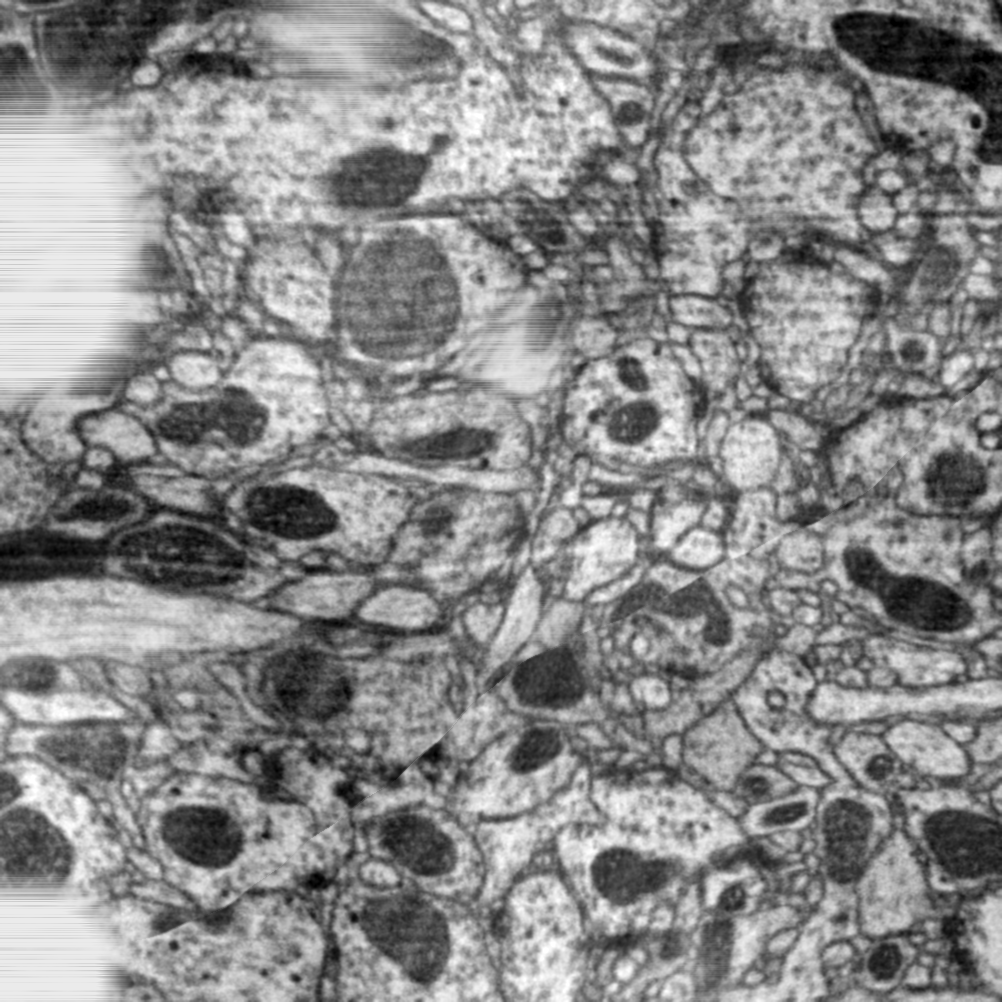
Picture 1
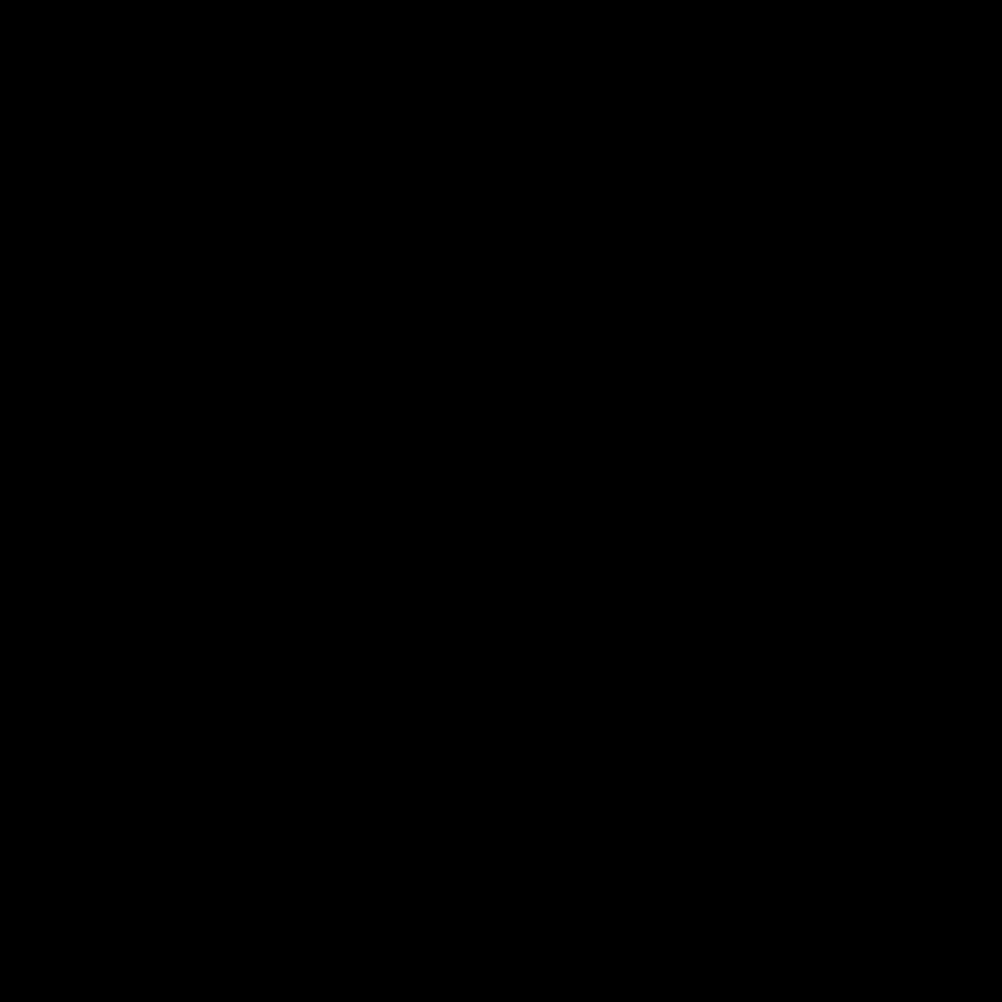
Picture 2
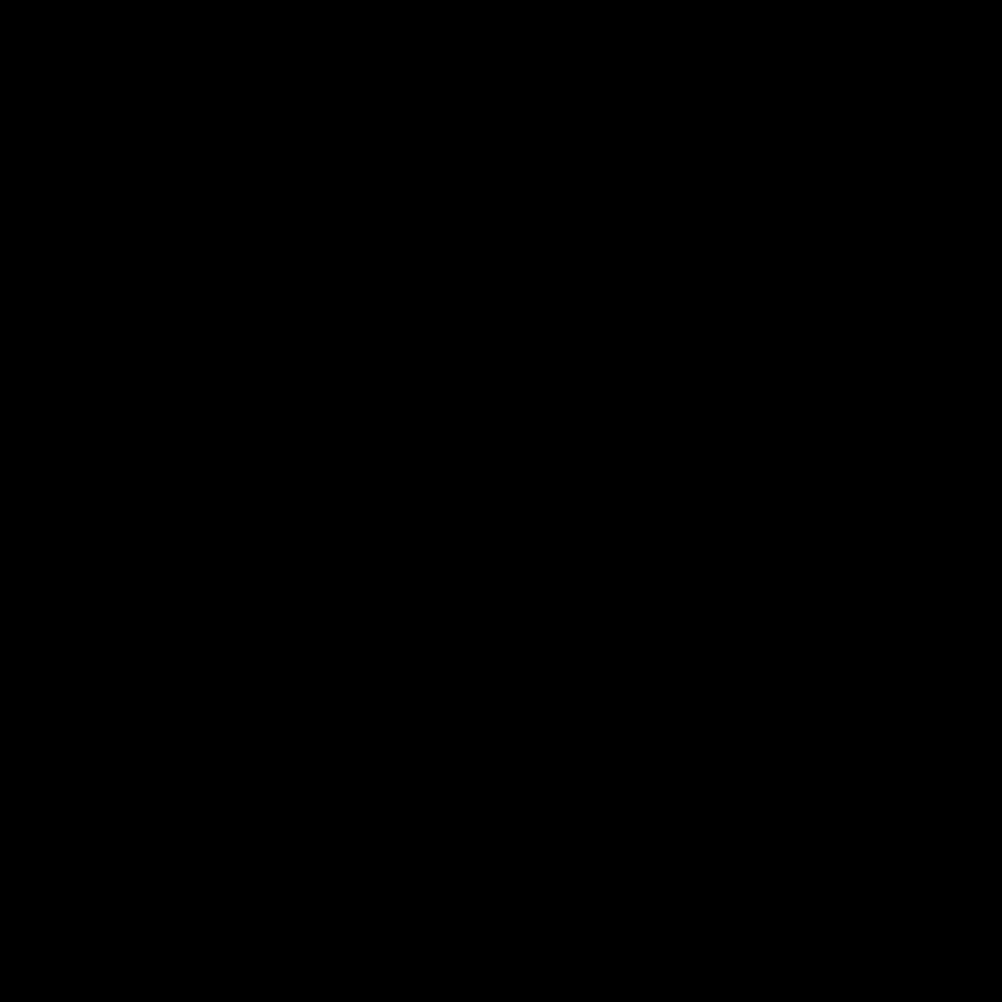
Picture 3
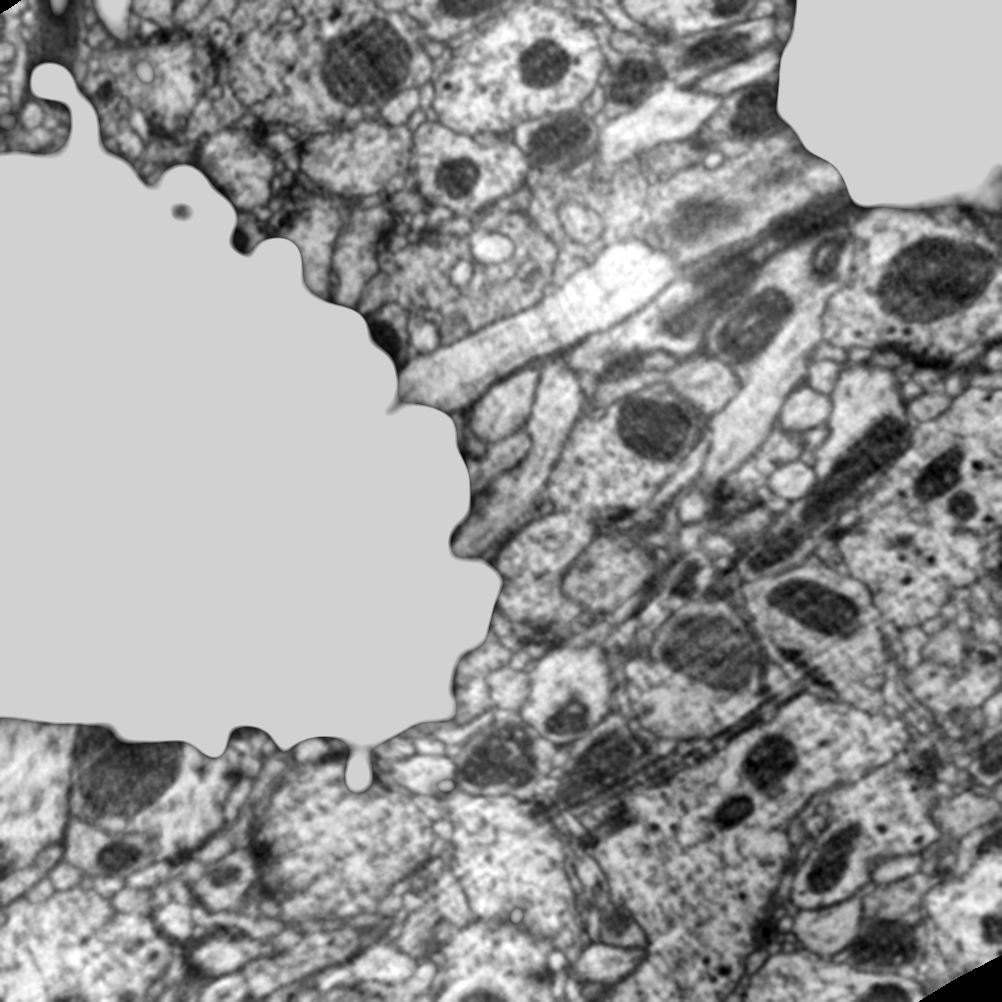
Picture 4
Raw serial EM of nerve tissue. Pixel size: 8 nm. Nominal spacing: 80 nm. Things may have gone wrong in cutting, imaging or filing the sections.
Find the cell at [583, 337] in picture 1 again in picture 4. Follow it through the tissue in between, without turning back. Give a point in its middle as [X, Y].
[509, 686]

